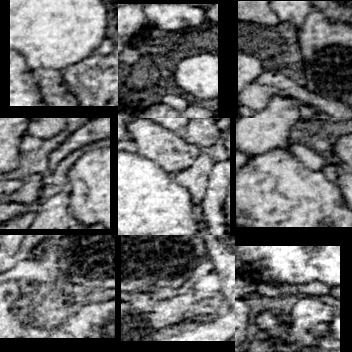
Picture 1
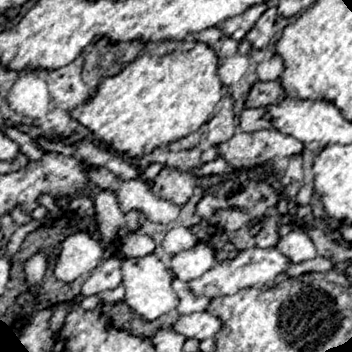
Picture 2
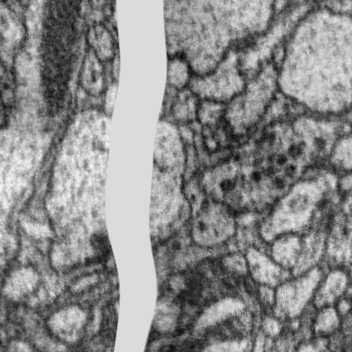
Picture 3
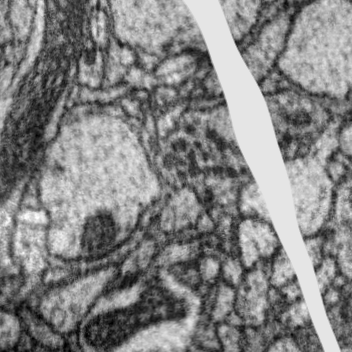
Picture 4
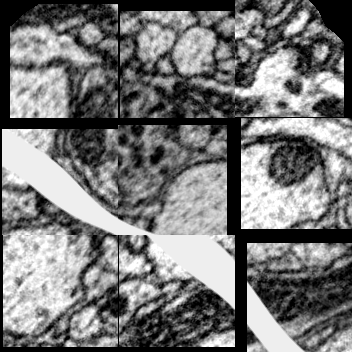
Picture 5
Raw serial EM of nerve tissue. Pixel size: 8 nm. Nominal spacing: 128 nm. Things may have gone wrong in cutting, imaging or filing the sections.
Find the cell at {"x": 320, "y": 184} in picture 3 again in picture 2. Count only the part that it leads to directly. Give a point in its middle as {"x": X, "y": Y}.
{"x": 179, "y": 239}

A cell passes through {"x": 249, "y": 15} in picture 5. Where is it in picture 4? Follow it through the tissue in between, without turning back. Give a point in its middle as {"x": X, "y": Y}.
{"x": 253, "y": 305}

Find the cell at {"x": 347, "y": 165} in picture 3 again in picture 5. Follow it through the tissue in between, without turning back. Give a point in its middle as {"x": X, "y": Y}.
{"x": 91, "y": 33}

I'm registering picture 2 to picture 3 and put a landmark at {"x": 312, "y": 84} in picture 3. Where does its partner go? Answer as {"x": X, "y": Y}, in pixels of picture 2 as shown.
{"x": 334, "y": 189}

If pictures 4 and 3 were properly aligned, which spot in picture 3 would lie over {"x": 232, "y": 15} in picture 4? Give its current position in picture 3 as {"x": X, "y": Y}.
{"x": 240, "y": 41}

